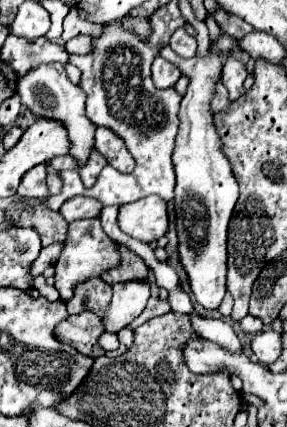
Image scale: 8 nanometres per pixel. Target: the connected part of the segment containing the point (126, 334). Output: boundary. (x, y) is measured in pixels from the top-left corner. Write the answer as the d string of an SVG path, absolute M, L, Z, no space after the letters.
M123 328L119 334L119 342L121 342L121 346L117 348L117 350L113 350L113 352L105 352L109 358L115 358L115 356L121 356L123 352L127 352L129 348L131 348L131 344L133 344L133 330L129 330L129 328Z

